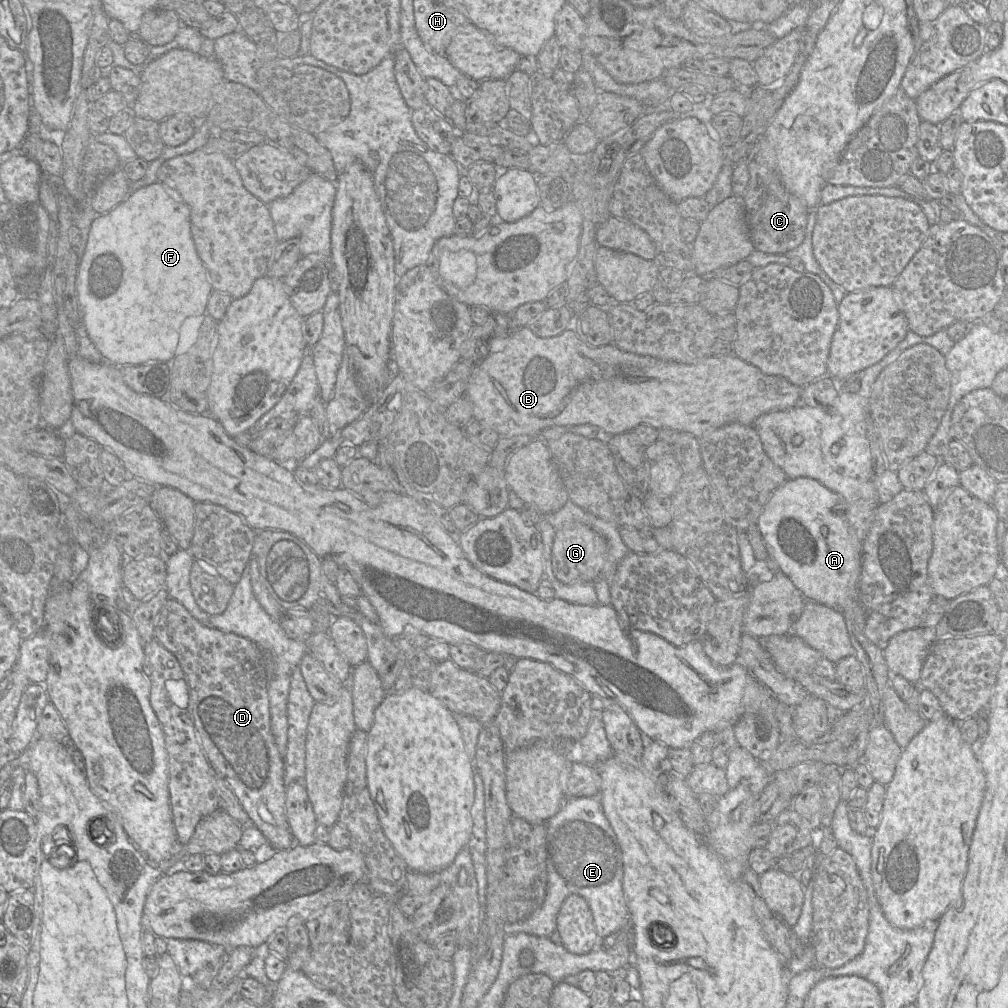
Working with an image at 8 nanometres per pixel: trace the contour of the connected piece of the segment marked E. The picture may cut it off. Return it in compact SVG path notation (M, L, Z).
M599 797L566 798L559 811L546 822L546 826L547 886L544 903L524 920L505 925L507 936L524 932L546 936L553 943L562 944L556 930L556 919L562 903L571 894L578 894L587 901L599 938L604 939L621 929L629 918L623 893L623 856Z

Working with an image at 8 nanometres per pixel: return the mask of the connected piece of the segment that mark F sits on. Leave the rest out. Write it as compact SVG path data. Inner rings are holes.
M156 181L136 190L112 210L95 218L79 261L76 291L81 321L105 362L123 367L152 360L173 360L184 322L190 317L207 315L213 293L192 238L189 207L180 194Z

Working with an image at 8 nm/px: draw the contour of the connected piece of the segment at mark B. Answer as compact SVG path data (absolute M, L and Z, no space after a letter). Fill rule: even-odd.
M521 327L508 337L494 337L492 339L486 359L477 364L472 371L465 397L472 406L473 419L495 431L500 438L509 438L517 435L536 437L550 427L582 424L595 425L610 434L618 435L631 431L640 424L648 424L657 430L671 428L679 432L692 434L699 439L706 432L710 432L726 424L740 423L743 425L753 425L755 420L763 414L795 407L800 403L801 391L801 387L792 384L783 377L764 374L757 367L743 361L734 354L721 357L709 355L696 364L681 364L652 356L625 352L617 348L614 344L592 347L582 341L572 327L567 328L557 336L549 338L538 337L528 327Z

